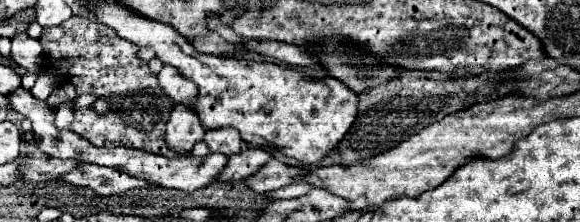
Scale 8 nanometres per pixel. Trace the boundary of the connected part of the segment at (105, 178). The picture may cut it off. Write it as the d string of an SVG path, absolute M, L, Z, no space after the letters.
M78 164L72 172L64 174L62 180L74 184L74 186L86 186L102 196L112 194L124 194L132 188L144 188L150 186L140 178L130 178L128 174L122 174L120 170L96 166L96 164Z

